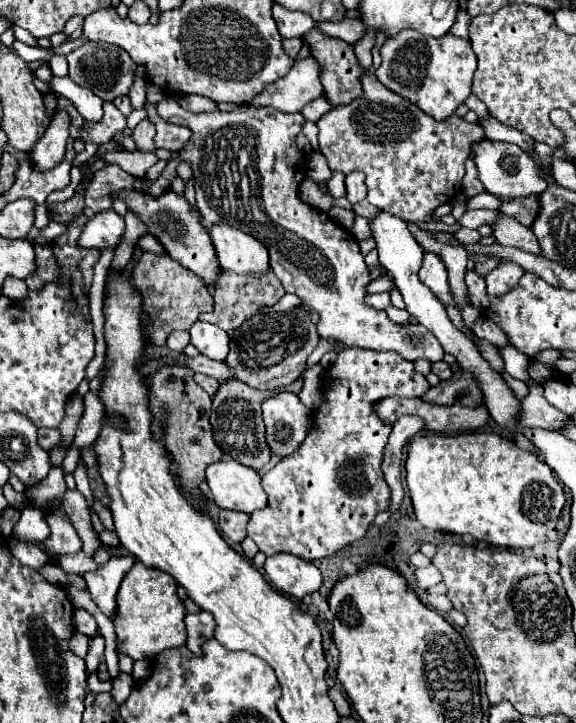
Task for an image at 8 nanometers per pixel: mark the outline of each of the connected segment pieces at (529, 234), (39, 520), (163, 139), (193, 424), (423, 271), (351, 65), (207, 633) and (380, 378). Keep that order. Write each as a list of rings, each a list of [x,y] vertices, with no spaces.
[[[500,216],[498,224],[492,226],[492,236],[496,238],[496,244],[500,246],[512,246],[530,254],[540,254],[540,244],[534,236],[534,232],[526,226],[522,226],[520,222],[516,222],[514,218],[508,216]]]
[[[24,508],[20,512],[20,520],[14,524],[12,538],[20,542],[42,542],[50,536],[50,528],[44,520],[42,510],[38,508]]]
[[[146,106],[148,110],[148,120],[156,124],[156,148],[166,148],[170,152],[178,152],[190,138],[190,130],[184,126],[176,126],[176,124],[168,124],[166,120],[160,120],[160,116],[156,116],[156,106]]]
[[[166,364],[164,368],[152,374],[150,408],[154,412],[154,434],[156,438],[164,438],[170,458],[174,462],[174,472],[180,478],[182,488],[190,492],[190,496],[198,498],[202,494],[198,490],[198,482],[204,478],[206,466],[210,462],[220,460],[222,456],[222,450],[216,446],[212,438],[212,426],[210,426],[212,398],[194,382],[192,368],[182,364]]]
[[[424,254],[422,260],[422,268],[418,272],[420,280],[444,302],[444,304],[452,304],[452,296],[448,292],[448,280],[446,280],[446,268],[442,264],[442,260],[438,256],[432,254]]]
[[[306,32],[304,40],[320,64],[320,82],[330,104],[348,104],[360,96],[360,72],[364,72],[352,52],[352,44],[328,38],[322,32]]]
[[[206,610],[186,616],[186,630],[188,630],[186,646],[190,648],[190,652],[194,652],[194,654],[202,652],[200,646],[208,638],[212,638],[212,628],[214,628],[214,620],[212,620],[212,614]]]
[[[348,348],[348,352],[338,352],[336,364],[332,364],[326,374],[324,400],[314,412],[314,424],[304,444],[262,476],[262,488],[268,496],[268,504],[250,514],[248,536],[266,556],[272,556],[276,552],[290,552],[304,560],[318,560],[338,552],[346,544],[360,540],[366,534],[374,516],[378,512],[384,512],[390,500],[388,486],[384,484],[384,476],[380,472],[382,450],[388,440],[390,426],[386,426],[376,416],[372,404],[378,398],[394,394],[412,394],[416,398],[430,388],[426,378],[414,370],[414,364],[400,360],[400,356],[396,356],[394,352],[368,352],[360,348]]]

